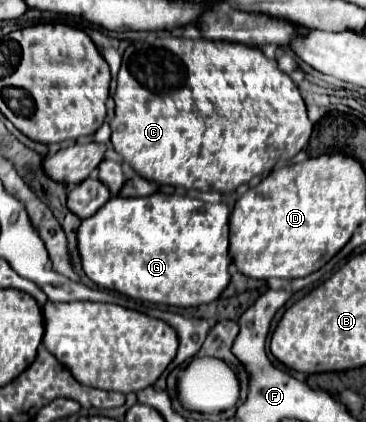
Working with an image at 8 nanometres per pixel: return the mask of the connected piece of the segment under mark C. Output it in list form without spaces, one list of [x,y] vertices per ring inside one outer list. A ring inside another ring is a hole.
[[[146,35],[146,37],[142,37],[142,39],[136,39],[136,41],[126,49],[126,53],[124,53],[122,67],[120,67],[120,71],[118,71],[118,87],[116,87],[116,93],[114,93],[114,101],[116,101],[116,117],[112,119],[110,127],[112,127],[112,145],[114,145],[116,153],[118,153],[138,175],[142,175],[142,177],[148,179],[148,181],[158,181],[158,183],[164,183],[164,185],[174,185],[174,187],[184,187],[184,189],[196,189],[196,191],[214,191],[214,189],[218,189],[218,193],[232,193],[236,187],[240,187],[242,183],[248,183],[248,181],[254,179],[256,175],[262,175],[264,171],[270,171],[274,165],[292,159],[292,157],[308,143],[310,133],[312,133],[312,123],[310,123],[310,119],[308,119],[308,115],[306,115],[304,99],[302,99],[298,87],[294,85],[294,81],[288,79],[288,75],[278,69],[276,61],[274,61],[274,59],[268,59],[258,47],[250,47],[250,45],[242,45],[242,43],[232,43],[232,41],[210,41],[210,39],[196,39],[196,41],[192,41],[192,39],[184,39],[184,37],[154,37],[154,35]],[[292,145],[296,145],[294,153],[292,153],[292,149],[290,149]]]

